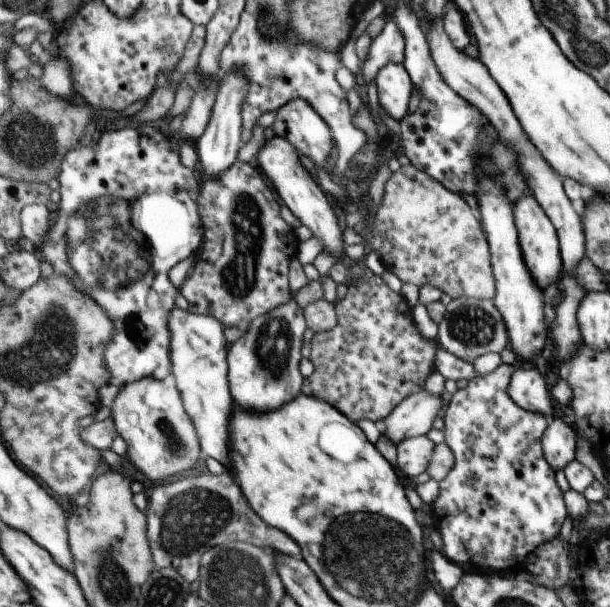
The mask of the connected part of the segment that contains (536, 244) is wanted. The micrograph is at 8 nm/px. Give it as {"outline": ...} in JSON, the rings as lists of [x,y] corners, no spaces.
{"outline":[[[531,194],[517,198],[513,214],[519,232],[521,252],[525,256],[525,264],[529,266],[529,272],[533,272],[533,280],[537,280],[537,286],[541,290],[545,290],[549,284],[557,284],[563,272],[563,260],[559,250],[559,236],[557,230],[553,228],[553,222],[549,220],[549,216],[545,216],[545,210],[541,208],[541,204],[537,204],[537,198]]]}

